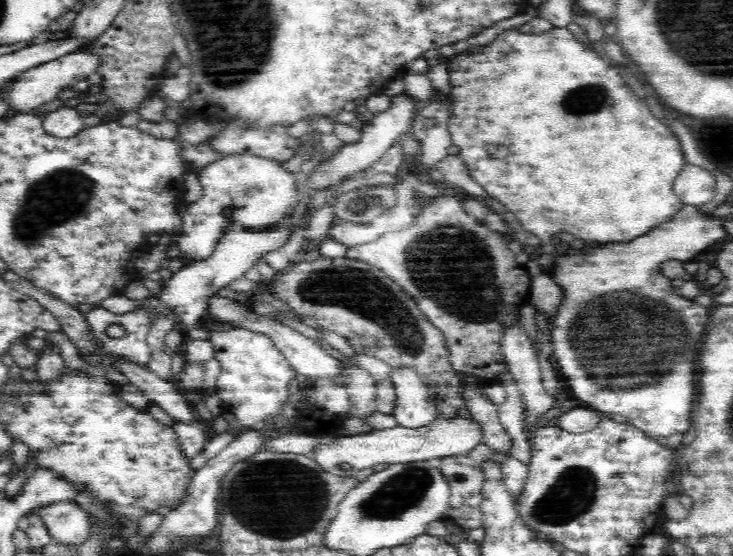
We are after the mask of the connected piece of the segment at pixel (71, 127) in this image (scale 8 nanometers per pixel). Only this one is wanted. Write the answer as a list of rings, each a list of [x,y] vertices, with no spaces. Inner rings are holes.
[[[62,107],[54,112],[48,112],[42,117],[42,126],[46,134],[56,138],[71,138],[87,129],[84,118],[77,113],[76,108]]]

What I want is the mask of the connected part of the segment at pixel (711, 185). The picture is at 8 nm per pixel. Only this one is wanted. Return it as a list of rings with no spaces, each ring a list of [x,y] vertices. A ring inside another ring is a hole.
[[[687,163],[678,174],[673,191],[683,204],[700,206],[710,202],[716,196],[716,182],[708,170]]]

